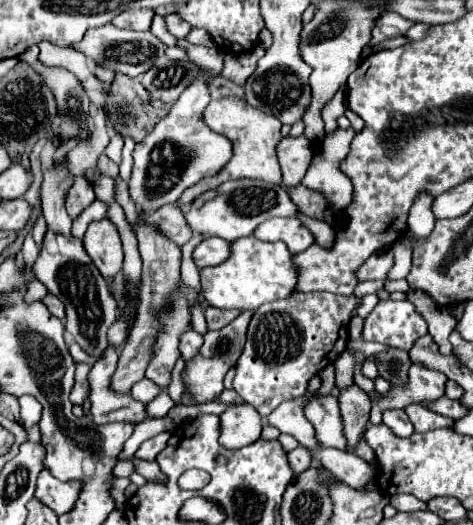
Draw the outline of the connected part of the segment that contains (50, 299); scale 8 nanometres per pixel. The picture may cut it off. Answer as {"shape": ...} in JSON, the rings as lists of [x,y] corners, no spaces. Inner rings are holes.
{"shape":[[[48,294],[44,300],[42,300],[46,306],[48,306],[48,310],[50,310],[50,314],[54,314],[56,318],[60,318],[60,320],[64,320],[64,304],[56,298],[56,296],[52,296],[52,294]]]}

